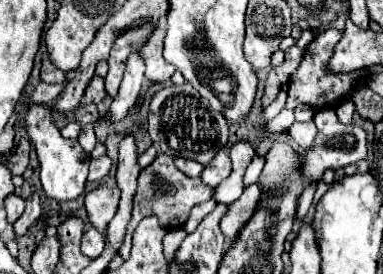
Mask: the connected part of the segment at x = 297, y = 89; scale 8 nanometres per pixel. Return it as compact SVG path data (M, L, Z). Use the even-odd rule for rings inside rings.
M327 28L305 48L305 56L303 56L299 68L289 78L289 98L287 98L285 108L295 110L297 106L305 104L313 110L327 110L327 108L335 110L347 100L347 96L355 90L355 86L367 76L365 70L355 70L355 72L345 72L345 74L329 70L329 58L333 56L333 50L341 36L343 36L341 30Z

